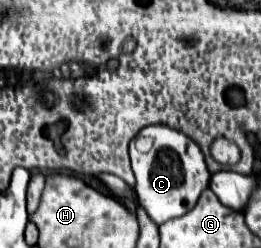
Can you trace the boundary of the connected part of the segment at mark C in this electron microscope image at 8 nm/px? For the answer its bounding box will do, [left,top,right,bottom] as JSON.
[130,125,210,225]

